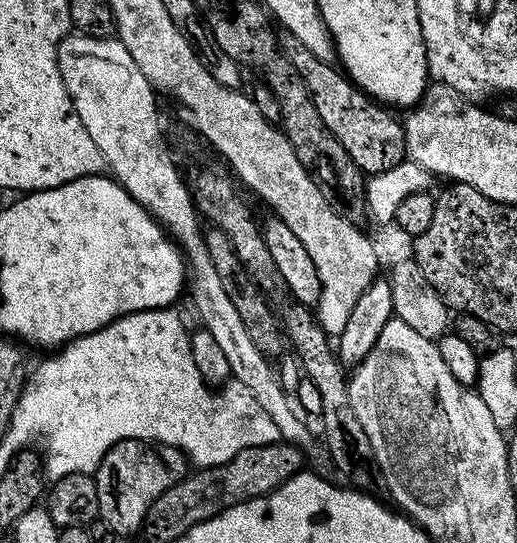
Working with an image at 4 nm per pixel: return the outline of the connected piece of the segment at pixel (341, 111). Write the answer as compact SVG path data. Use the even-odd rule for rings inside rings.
M283 34L280 50L288 57L288 61L292 61L292 65L308 85L312 105L316 105L316 113L320 113L324 125L328 125L332 137L336 137L336 141L344 145L348 157L352 157L352 161L356 161L358 168L367 176L384 173L392 169L392 165L400 165L407 158L406 129L399 116L397 119L396 116L389 115L394 113L354 86L337 66L333 67L333 62L317 59L296 36Z

